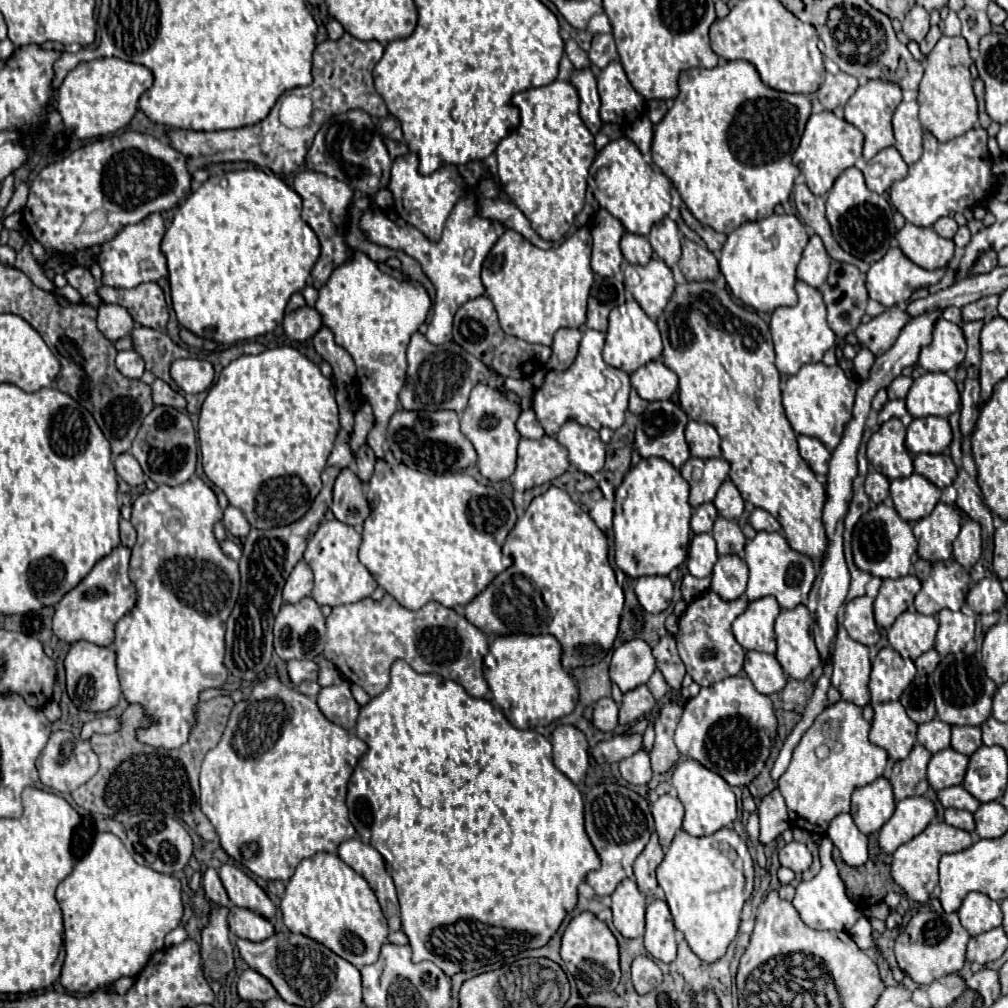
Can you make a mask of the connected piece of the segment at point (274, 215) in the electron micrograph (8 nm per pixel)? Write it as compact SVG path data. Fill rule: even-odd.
M260 169L230 171L212 175L178 207L166 231L164 257L168 261L168 281L172 307L182 327L198 337L216 343L236 343L254 339L282 325L288 299L306 287L310 271L320 255L316 233L300 217L302 199L280 177Z

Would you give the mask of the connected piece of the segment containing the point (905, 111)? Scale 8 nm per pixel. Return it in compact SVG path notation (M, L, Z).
M902 101L892 117L896 149L900 151L906 165L912 165L922 155L922 125L918 121L918 103L916 101Z

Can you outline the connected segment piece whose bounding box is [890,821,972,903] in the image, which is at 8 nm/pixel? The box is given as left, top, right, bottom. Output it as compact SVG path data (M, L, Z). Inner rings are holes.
M932 821L920 835L916 835L912 841L900 845L894 851L894 859L891 862L891 876L908 895L908 899L916 903L926 903L930 899L930 893L938 885L938 861L944 853L956 853L972 845L972 837L968 831L962 831L958 827L952 827L944 821Z

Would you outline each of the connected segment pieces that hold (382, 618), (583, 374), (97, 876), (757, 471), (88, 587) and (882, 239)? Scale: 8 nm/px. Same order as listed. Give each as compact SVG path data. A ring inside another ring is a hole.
M388 593L380 601L366 597L358 603L334 607L326 619L326 627L328 641L322 655L370 697L380 695L388 687L390 665L398 659L406 661L418 673L434 673L460 683L472 697L484 697L488 693L482 671L482 661L488 653L488 637L466 621L464 615L436 601L426 603L418 611L410 611Z
M584 329L576 361L566 371L548 371L544 387L534 393L534 411L548 435L556 435L566 421L578 421L580 425L592 427L596 431L600 427L618 429L624 423L628 409L630 377L624 371L616 369L616 377L620 377L620 387L614 393L608 391L608 397L600 397L600 393L606 389L608 383L606 377L608 365L602 359L602 349L604 349L604 333Z
M100 833L90 849L56 889L64 915L66 959L60 983L70 993L88 995L122 977L136 977L152 953L164 947L164 937L176 929L184 915L182 883L138 865L122 841Z
M706 281L678 285L672 301L658 317L658 329L664 341L662 361L680 379L680 405L690 419L714 425L722 439L722 457L730 463L730 479L738 487L744 501L750 501L754 507L774 515L794 551L822 563L828 553L828 537L822 523L826 487L816 479L816 473L798 453L796 433L790 427L782 407L780 373L774 365L776 353L768 325L754 311L736 305L726 289Z
M116 547L110 555L100 559L94 569L72 589L68 591L60 603L56 605L52 629L60 641L76 643L76 641L90 641L94 645L110 647L114 643L114 627L116 623L132 611L136 605L136 587L128 577L128 563L130 563L130 549Z
M850 167L846 169L834 183L834 187L828 193L828 201L826 201L826 219L832 227L832 235L838 241L838 245L866 261L868 265L880 261L884 257L884 253L888 253L888 249L892 247L892 241L896 239L896 227L892 221L892 207L888 203L888 199L884 195L878 195L874 191L870 191L864 183L864 175L860 169Z

